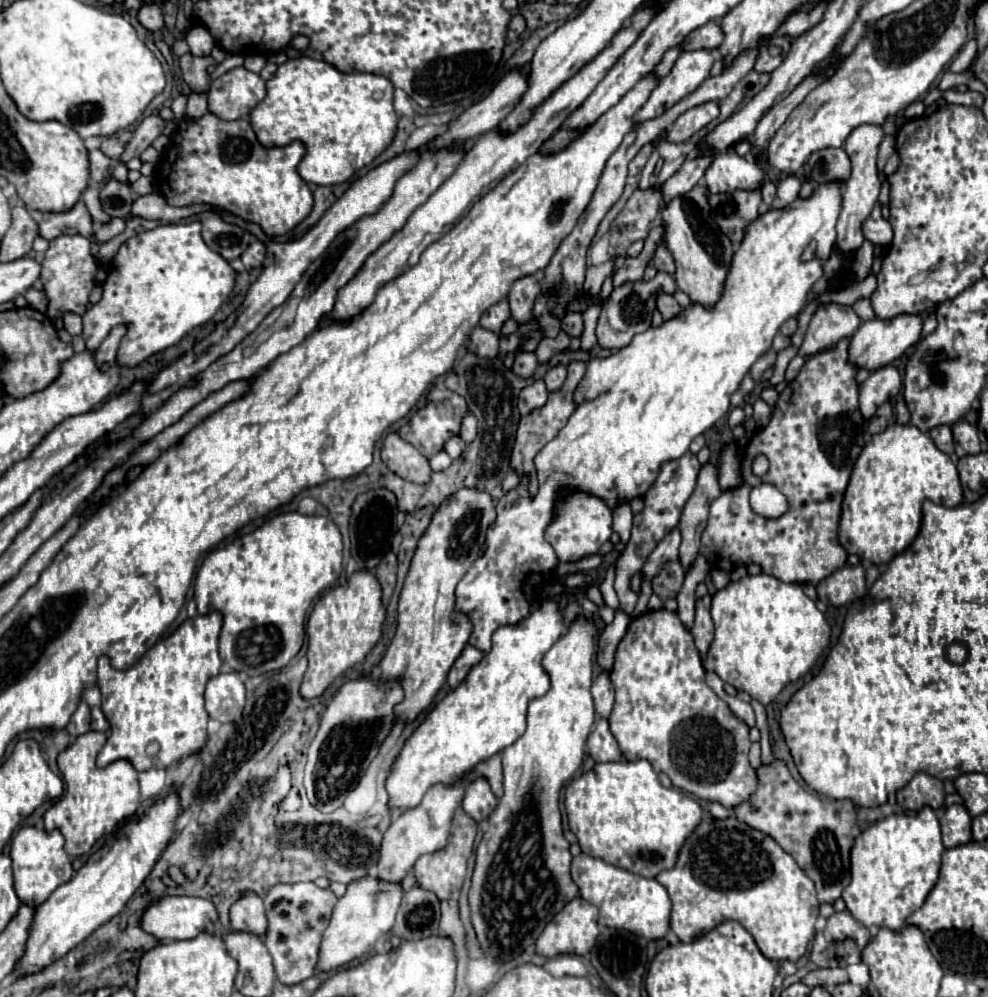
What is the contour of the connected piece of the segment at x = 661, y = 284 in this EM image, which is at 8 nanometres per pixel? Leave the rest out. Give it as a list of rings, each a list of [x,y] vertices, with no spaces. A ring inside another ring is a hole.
[[[658,272],[650,282],[626,282],[620,288],[614,288],[612,294],[608,296],[608,300],[602,304],[600,310],[600,318],[598,318],[598,328],[596,328],[596,336],[598,336],[598,344],[602,348],[608,350],[618,350],[628,346],[628,342],[632,340],[634,334],[640,334],[644,330],[650,328],[650,314],[656,308],[656,296],[658,290],[666,292],[666,294],[674,294],[676,290],[676,280],[668,274],[668,272]]]

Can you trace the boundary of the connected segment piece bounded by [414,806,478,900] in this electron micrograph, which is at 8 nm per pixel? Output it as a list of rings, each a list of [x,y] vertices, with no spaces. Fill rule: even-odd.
[[[462,806],[456,808],[454,818],[452,818],[452,828],[450,828],[450,836],[448,836],[448,844],[446,848],[432,852],[432,854],[424,854],[416,860],[414,864],[414,874],[420,886],[424,886],[426,890],[432,890],[440,900],[448,900],[464,882],[466,876],[466,868],[468,868],[468,858],[474,852],[474,840],[478,834],[478,822],[474,818],[470,818]]]

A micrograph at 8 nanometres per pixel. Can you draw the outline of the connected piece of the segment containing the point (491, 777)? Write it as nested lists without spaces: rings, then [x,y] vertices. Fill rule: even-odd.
[[[500,754],[492,756],[488,762],[482,762],[480,766],[476,766],[476,770],[466,778],[466,782],[470,782],[472,778],[476,778],[478,774],[484,774],[492,786],[492,792],[502,798],[502,762],[500,762]]]

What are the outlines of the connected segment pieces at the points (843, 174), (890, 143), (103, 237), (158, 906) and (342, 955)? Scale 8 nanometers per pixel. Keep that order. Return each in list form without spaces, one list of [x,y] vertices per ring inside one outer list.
[[[822,148],[810,154],[812,178],[816,184],[832,182],[832,178],[848,178],[850,158],[844,148]]]
[[[892,135],[885,136],[879,145],[877,156],[877,168],[879,170],[879,179],[881,183],[883,183],[886,179],[886,176],[883,173],[884,165],[886,164],[888,157],[890,157],[896,151],[893,149],[896,149],[895,137]]]
[[[114,218],[114,220],[110,220],[110,222],[106,222],[106,224],[102,224],[102,228],[100,230],[96,230],[96,234],[94,234],[94,238],[100,242],[100,244],[104,244],[106,240],[110,240],[110,238],[114,238],[114,236],[118,236],[122,230],[124,230],[124,220],[120,218]]]
[[[162,896],[152,900],[140,918],[140,926],[144,932],[152,934],[156,940],[188,940],[204,932],[216,920],[216,910],[212,902],[202,898],[188,898],[188,896]]]
[[[366,874],[350,882],[346,894],[338,900],[332,912],[332,920],[324,932],[324,942],[320,946],[320,966],[316,966],[316,970],[332,970],[344,966],[368,952],[380,936],[392,930],[402,896],[404,890],[400,882],[386,882],[378,876]]]

